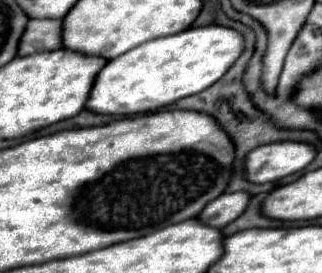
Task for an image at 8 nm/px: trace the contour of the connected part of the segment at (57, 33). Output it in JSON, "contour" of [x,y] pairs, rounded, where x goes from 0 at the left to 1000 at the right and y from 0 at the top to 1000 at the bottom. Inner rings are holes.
{"contour":[[[96,70],[59,143],[59,209],[189,172],[189,70]]]}

